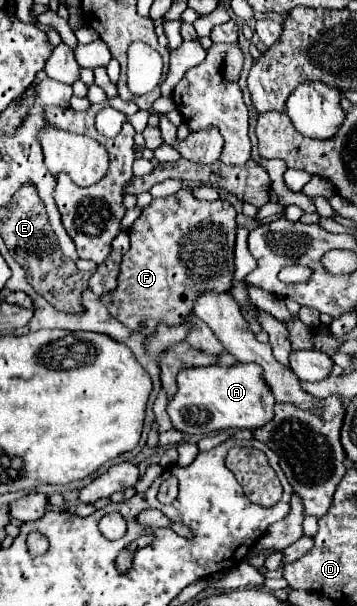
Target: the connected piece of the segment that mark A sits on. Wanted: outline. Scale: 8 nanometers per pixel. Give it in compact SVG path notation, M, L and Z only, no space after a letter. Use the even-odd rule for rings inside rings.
M235 364L229 368L183 368L177 374L177 392L167 404L175 430L183 434L207 434L227 428L255 430L265 426L273 414L273 392L267 388L263 368L257 364Z

